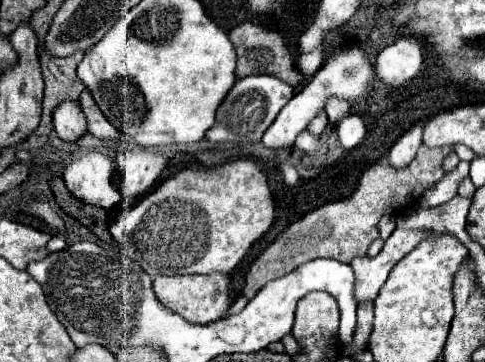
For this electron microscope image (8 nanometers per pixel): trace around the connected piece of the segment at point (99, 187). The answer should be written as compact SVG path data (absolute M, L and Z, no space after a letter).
M87 153L65 167L63 181L73 197L83 203L111 209L121 201L111 183L115 161L103 153Z

